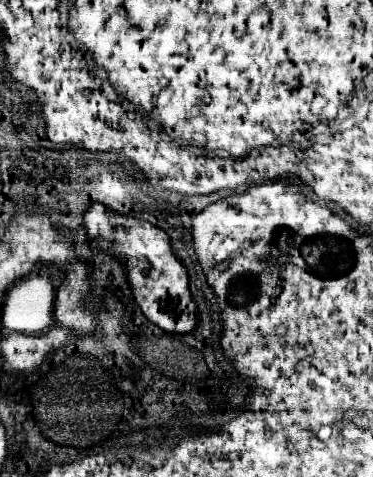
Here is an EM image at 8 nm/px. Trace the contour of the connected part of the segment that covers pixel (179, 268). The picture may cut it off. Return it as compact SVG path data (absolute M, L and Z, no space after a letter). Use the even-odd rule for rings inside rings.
M93 204L87 210L83 224L87 226L87 232L93 238L93 246L111 250L113 256L119 256L127 262L133 296L141 306L143 314L153 324L157 324L165 332L177 334L189 334L197 330L199 316L197 304L189 292L187 268L173 252L171 238L161 228L143 220L125 218L115 212L109 212L103 204Z

